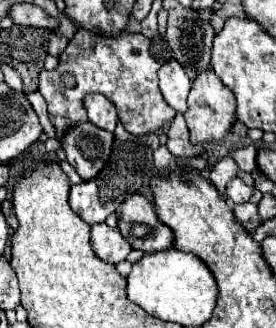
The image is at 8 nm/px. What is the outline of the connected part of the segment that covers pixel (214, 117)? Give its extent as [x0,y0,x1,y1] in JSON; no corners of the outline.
[184,69,236,145]

